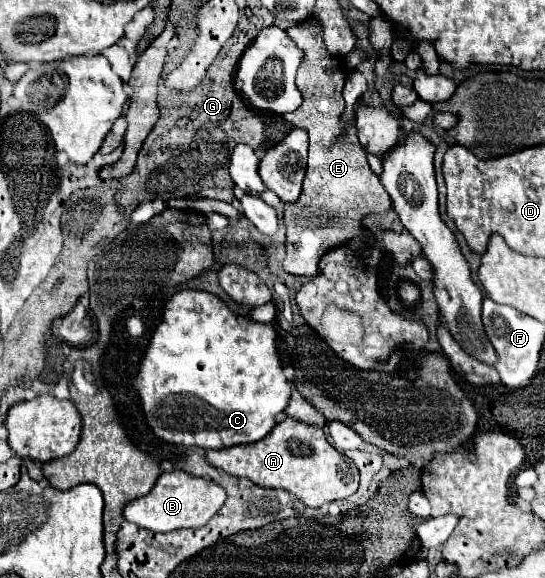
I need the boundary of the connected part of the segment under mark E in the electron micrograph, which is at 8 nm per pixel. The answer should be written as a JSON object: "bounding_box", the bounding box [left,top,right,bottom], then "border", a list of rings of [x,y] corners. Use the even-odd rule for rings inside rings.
{"bounding_box":[284,18,392,278],"border":[[[308,18],[296,26],[290,26],[286,32],[304,50],[304,62],[296,74],[296,86],[302,90],[302,104],[294,112],[284,114],[284,118],[294,126],[308,130],[310,152],[302,194],[296,202],[284,204],[284,270],[296,276],[314,278],[318,274],[318,262],[328,250],[344,246],[354,238],[372,238],[362,224],[364,216],[386,212],[392,204],[384,186],[372,180],[366,152],[358,142],[356,122],[342,122],[342,116],[346,112],[346,102],[342,98],[346,72],[342,68],[342,62],[334,58],[324,46],[322,22]]]}

